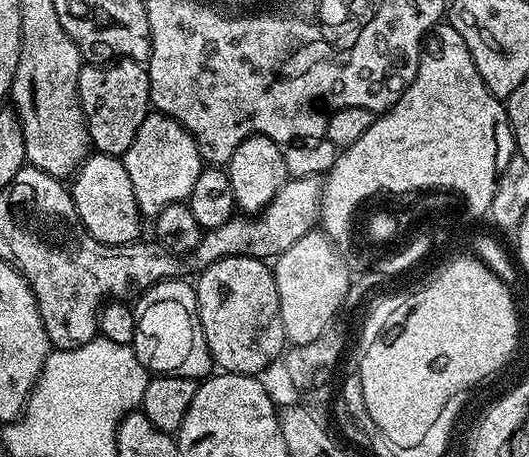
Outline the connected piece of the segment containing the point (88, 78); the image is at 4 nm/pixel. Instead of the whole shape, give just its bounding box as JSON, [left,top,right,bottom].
[78,60,150,155]

